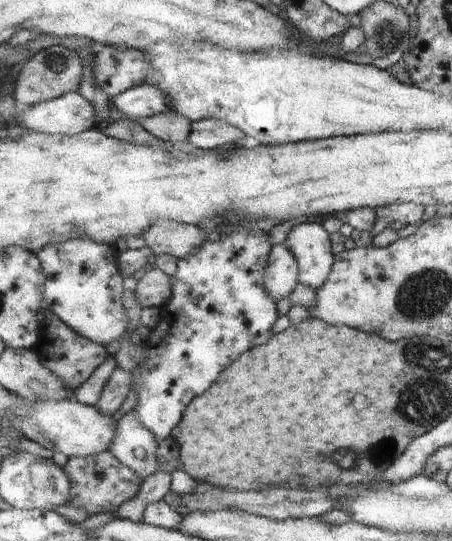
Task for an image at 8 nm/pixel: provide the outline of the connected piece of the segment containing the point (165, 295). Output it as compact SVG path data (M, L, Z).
M155 267L138 282L136 294L142 308L162 309L173 299L172 277Z

